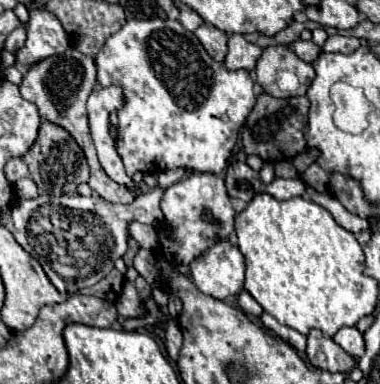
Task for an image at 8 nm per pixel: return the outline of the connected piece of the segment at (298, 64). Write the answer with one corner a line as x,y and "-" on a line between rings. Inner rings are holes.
288,45
266,47
258,59
258,65
256,65
256,83
272,97
306,95
306,89
310,87
312,79
314,79
312,65
302,61
-
280,71
292,71
298,77
300,87
294,91
282,91
278,87
278,73

